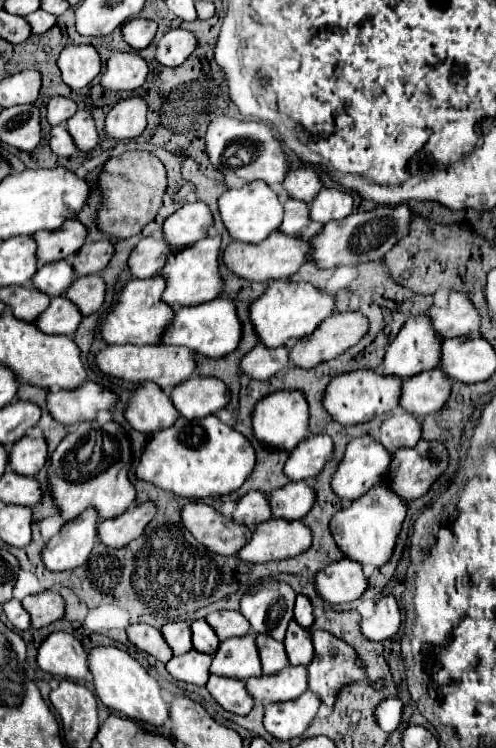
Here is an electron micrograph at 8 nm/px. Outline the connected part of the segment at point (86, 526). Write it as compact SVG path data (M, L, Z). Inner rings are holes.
M87 508L67 522L45 546L43 562L49 570L73 570L87 562L97 542L99 516L95 508Z

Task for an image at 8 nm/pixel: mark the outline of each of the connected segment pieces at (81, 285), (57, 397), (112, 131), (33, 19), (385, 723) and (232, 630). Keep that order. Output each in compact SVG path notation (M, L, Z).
M99 274L93 276L79 276L71 284L71 288L65 292L65 296L77 304L83 316L95 314L103 302L105 302L105 280L101 280Z
M85 382L75 390L57 390L57 392L49 392L47 396L47 406L49 412L53 414L55 420L63 422L65 426L75 426L75 422L83 422L83 420L95 420L95 414L101 410L111 410L115 404L119 402L119 396L107 388L103 388L97 382Z
M141 94L119 100L107 114L105 132L115 140L133 140L147 126L147 100Z
M41 10L31 12L31 14L25 16L25 18L27 18L27 22L31 24L33 34L43 34L43 32L47 32L51 26L55 26L55 22L57 22L57 16L49 14L49 12L41 12Z
M399 698L383 700L375 710L375 718L385 732L395 732L401 724L401 716L403 716L403 704Z
M219 610L209 614L205 620L213 626L221 642L233 636L245 636L251 630L251 624L245 620L245 616L241 616L241 612L235 610Z

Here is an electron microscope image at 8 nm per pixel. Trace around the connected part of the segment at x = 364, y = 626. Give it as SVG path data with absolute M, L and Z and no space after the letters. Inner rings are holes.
M385 594L375 602L375 614L371 618L361 620L361 632L369 640L383 642L391 638L401 628L401 608L393 594Z

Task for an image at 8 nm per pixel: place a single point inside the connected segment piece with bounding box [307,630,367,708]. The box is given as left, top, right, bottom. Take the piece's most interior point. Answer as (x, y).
(335, 665)

